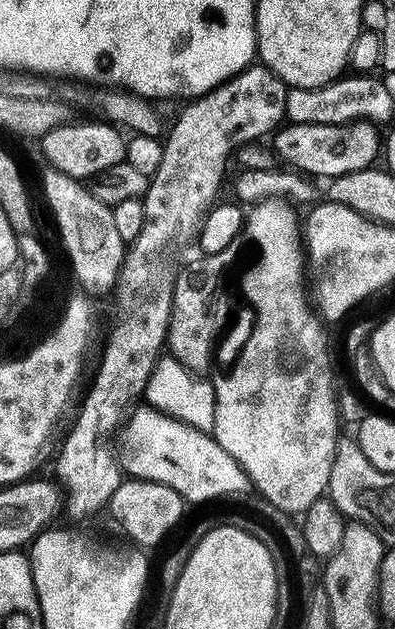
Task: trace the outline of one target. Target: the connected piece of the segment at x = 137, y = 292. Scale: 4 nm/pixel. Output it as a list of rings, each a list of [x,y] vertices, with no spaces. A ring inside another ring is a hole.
[[[246,69],[211,93],[194,98],[188,104],[191,106],[180,115],[175,130],[172,128],[166,136],[161,168],[158,169],[157,175],[151,178],[149,191],[142,200],[147,220],[145,231],[141,231],[141,239],[137,239],[135,244],[128,248],[123,271],[119,277],[117,296],[119,295],[119,301],[123,304],[124,313],[120,315],[119,323],[111,335],[111,342],[103,353],[103,366],[100,367],[95,383],[87,395],[83,411],[68,435],[55,465],[56,480],[66,493],[65,513],[68,513],[71,520],[83,521],[101,510],[104,512],[110,506],[117,488],[124,483],[125,474],[119,465],[118,456],[112,448],[110,450],[101,444],[101,437],[114,438],[129,411],[134,410],[144,400],[150,377],[153,376],[154,369],[158,367],[159,360],[167,349],[177,278],[176,270],[169,269],[171,257],[167,253],[178,251],[179,245],[175,241],[194,242],[198,238],[204,219],[219,199],[217,197],[219,188],[223,185],[223,172],[227,169],[227,156],[230,153],[232,156],[238,146],[259,143],[270,138],[288,120],[288,94],[289,86],[272,69]]]

